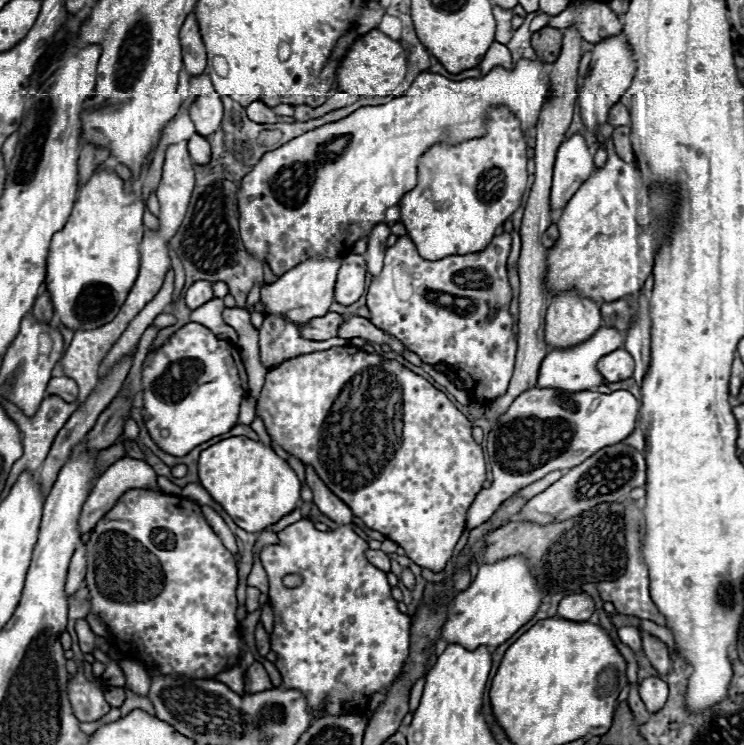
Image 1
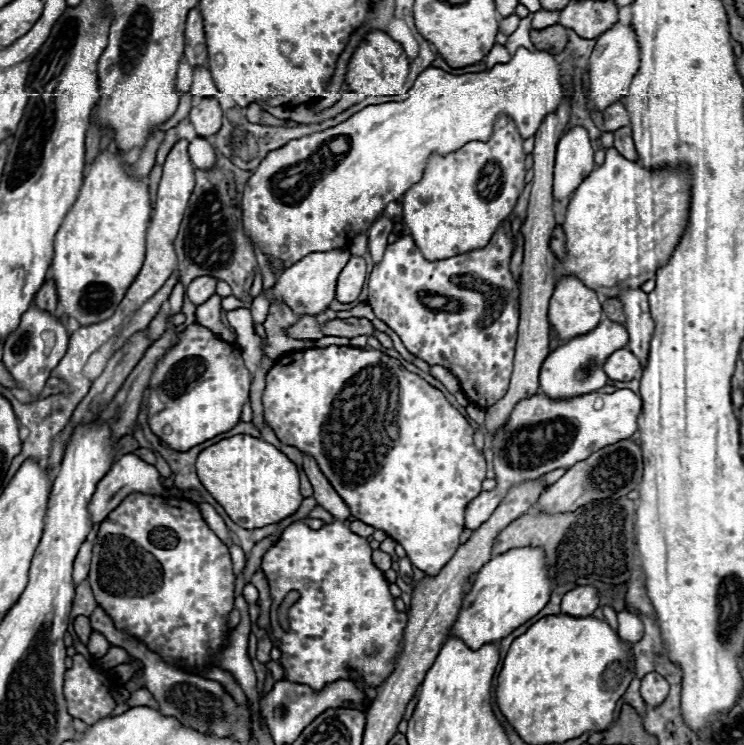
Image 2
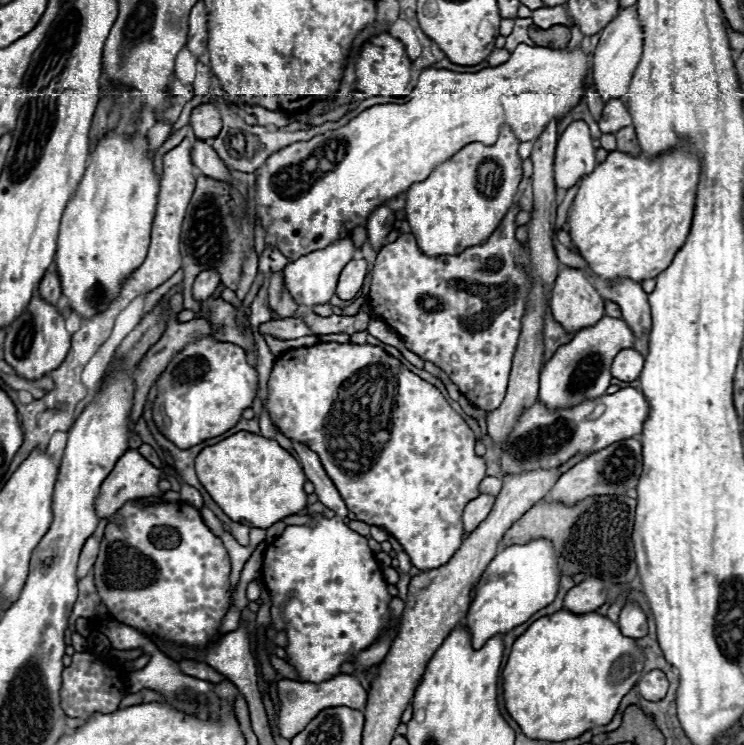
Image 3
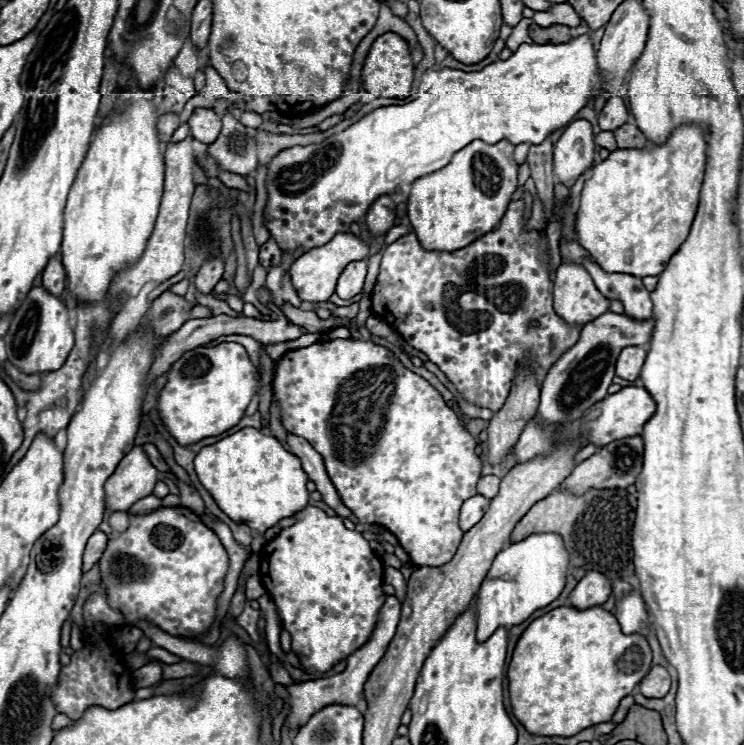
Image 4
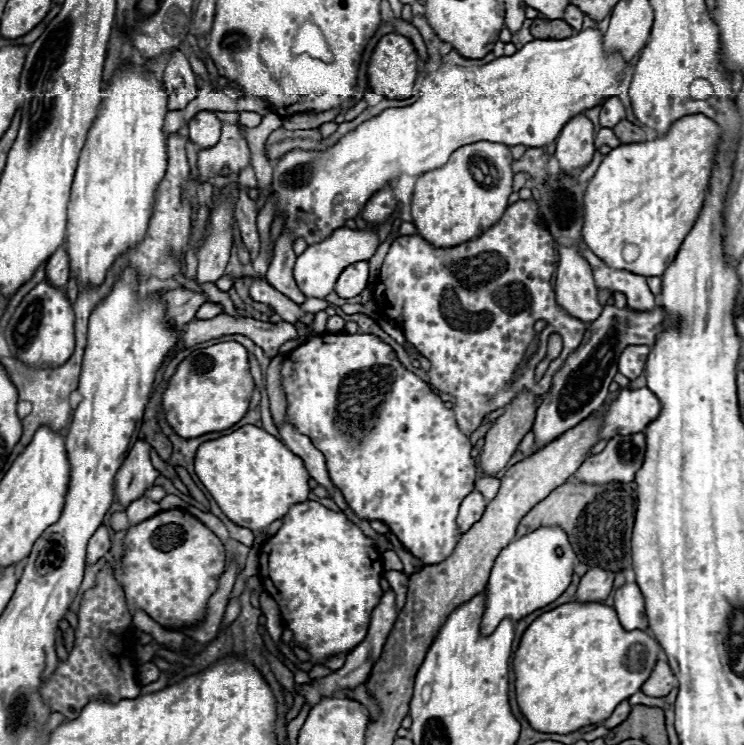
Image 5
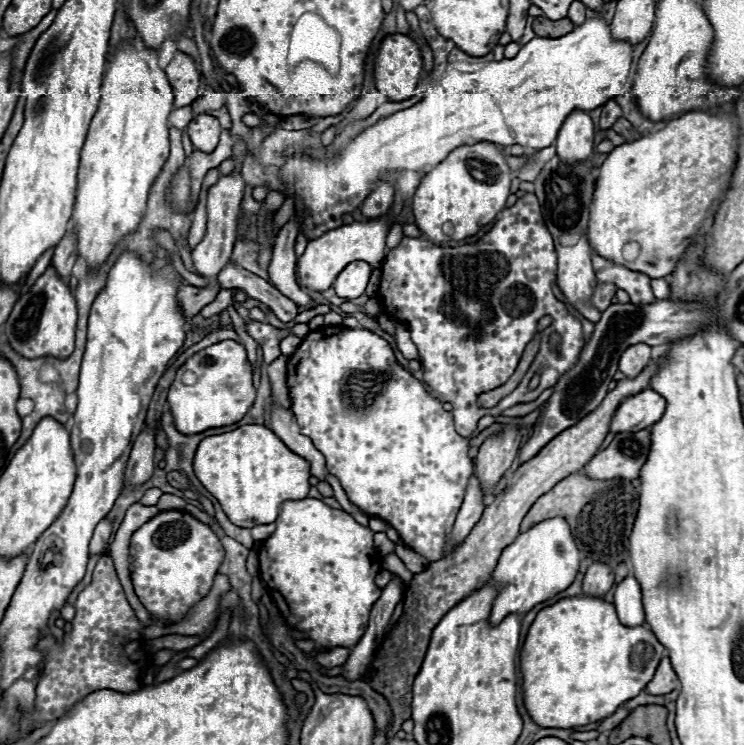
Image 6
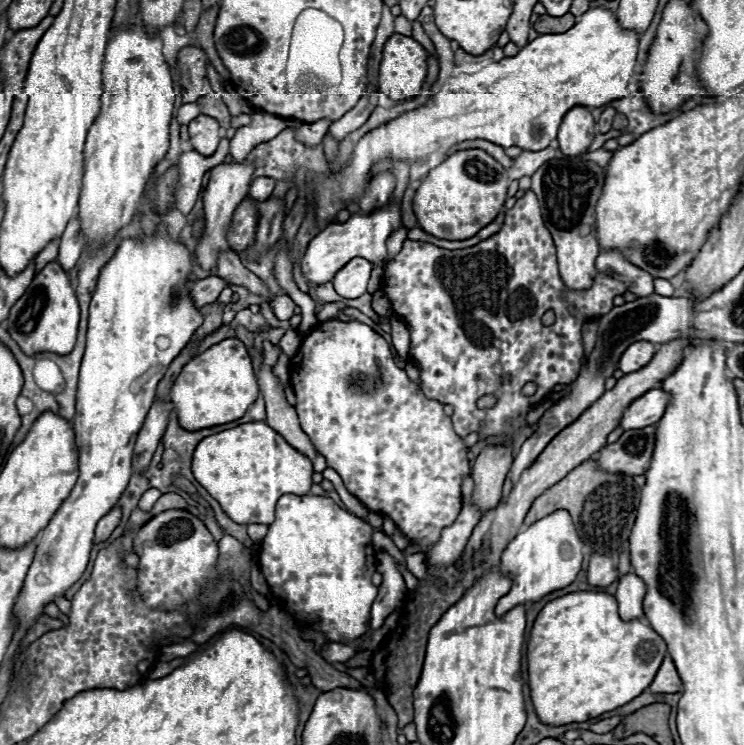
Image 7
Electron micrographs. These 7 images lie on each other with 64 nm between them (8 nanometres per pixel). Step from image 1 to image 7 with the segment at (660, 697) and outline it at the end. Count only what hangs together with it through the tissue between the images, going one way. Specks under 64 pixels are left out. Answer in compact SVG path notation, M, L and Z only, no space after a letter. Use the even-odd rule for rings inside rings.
M670 656L664 658L658 674L654 676L654 680L650 684L650 690L652 692L664 692L664 694L674 694L674 692L682 690L682 680L680 680Z

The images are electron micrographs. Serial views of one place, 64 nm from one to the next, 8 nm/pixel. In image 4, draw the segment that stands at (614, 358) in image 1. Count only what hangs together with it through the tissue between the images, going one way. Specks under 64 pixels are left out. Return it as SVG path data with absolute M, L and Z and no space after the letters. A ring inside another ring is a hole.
M640 346L624 348L616 360L616 376L624 378L624 380L636 380L640 376L644 360L646 360L644 348L640 348Z

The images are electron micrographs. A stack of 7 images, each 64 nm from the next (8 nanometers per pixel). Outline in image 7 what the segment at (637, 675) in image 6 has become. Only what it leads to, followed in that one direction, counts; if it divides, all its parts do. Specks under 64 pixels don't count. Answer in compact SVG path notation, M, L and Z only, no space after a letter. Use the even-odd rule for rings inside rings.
M582 590L550 600L540 610L528 640L528 682L536 714L544 724L564 726L572 722L586 722L604 712L616 710L640 696L652 684L664 656L664 640L644 620L622 620L616 598L608 592Z

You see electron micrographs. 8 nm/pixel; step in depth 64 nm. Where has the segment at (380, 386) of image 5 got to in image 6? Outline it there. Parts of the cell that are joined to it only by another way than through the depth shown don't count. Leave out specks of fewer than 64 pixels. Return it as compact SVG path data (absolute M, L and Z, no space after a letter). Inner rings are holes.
M322 326L314 332L310 332L302 344L298 346L298 350L288 358L288 390L290 390L290 396L292 396L292 412L296 414L296 420L300 424L300 430L302 434L310 436L314 446L324 454L326 458L326 466L328 466L328 472L334 474L344 492L348 494L350 502L356 504L362 512L366 512L368 516L378 516L382 520L386 520L388 524L392 524L400 538L404 540L404 544L408 548L412 548L414 552L426 556L428 562L436 562L442 558L442 550L446 546L446 534L448 530L452 530L454 526L454 520L456 520L456 514L460 510L460 504L462 504L462 498L464 498L464 492L466 492L466 484L468 484L468 478L472 476L472 460L468 458L468 440L462 438L460 434L456 434L454 430L454 420L452 420L452 414L446 412L442 408L442 404L432 398L424 384L420 380L416 380L410 372L406 372L402 366L398 366L396 358L394 358L394 352L392 352L392 346L376 336L374 332L366 330L366 328L346 328L346 326Z

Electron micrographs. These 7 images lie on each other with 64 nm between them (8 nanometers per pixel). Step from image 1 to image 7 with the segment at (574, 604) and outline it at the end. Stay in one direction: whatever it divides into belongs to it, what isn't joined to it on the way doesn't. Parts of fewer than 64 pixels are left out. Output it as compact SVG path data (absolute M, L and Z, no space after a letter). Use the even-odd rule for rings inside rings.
M592 554L590 566L588 566L588 582L592 586L606 588L618 578L618 568L608 554Z

